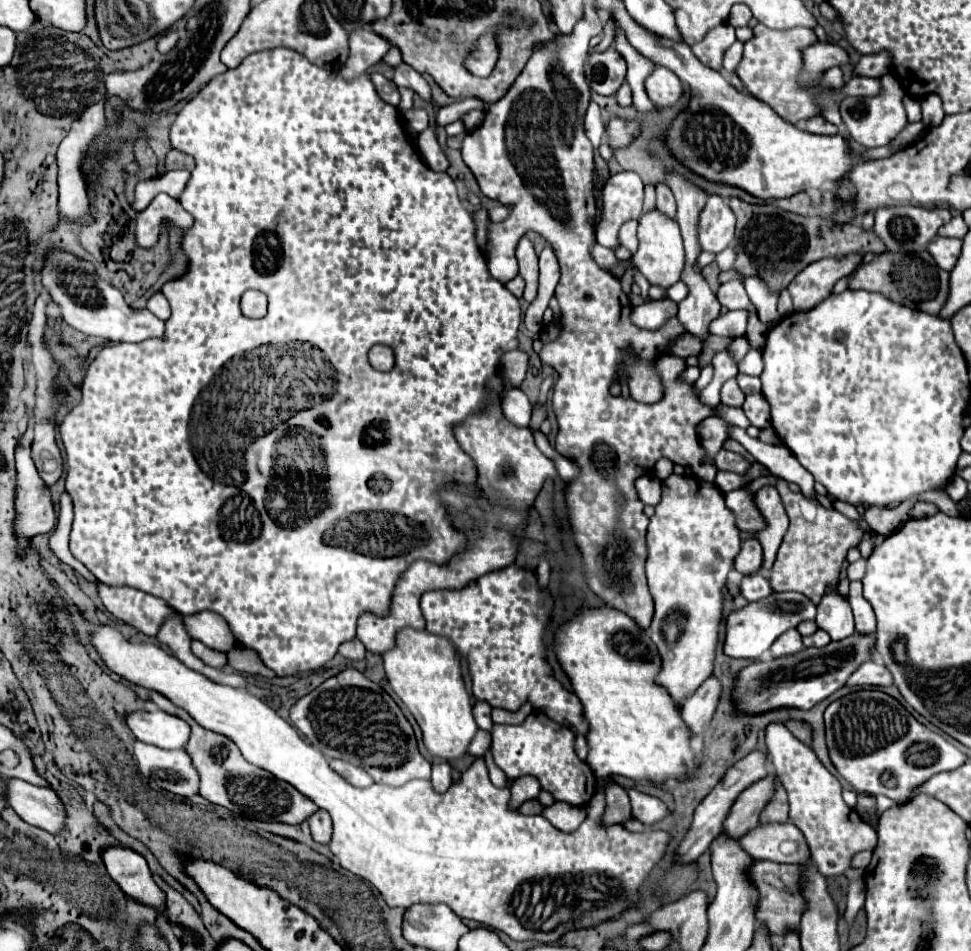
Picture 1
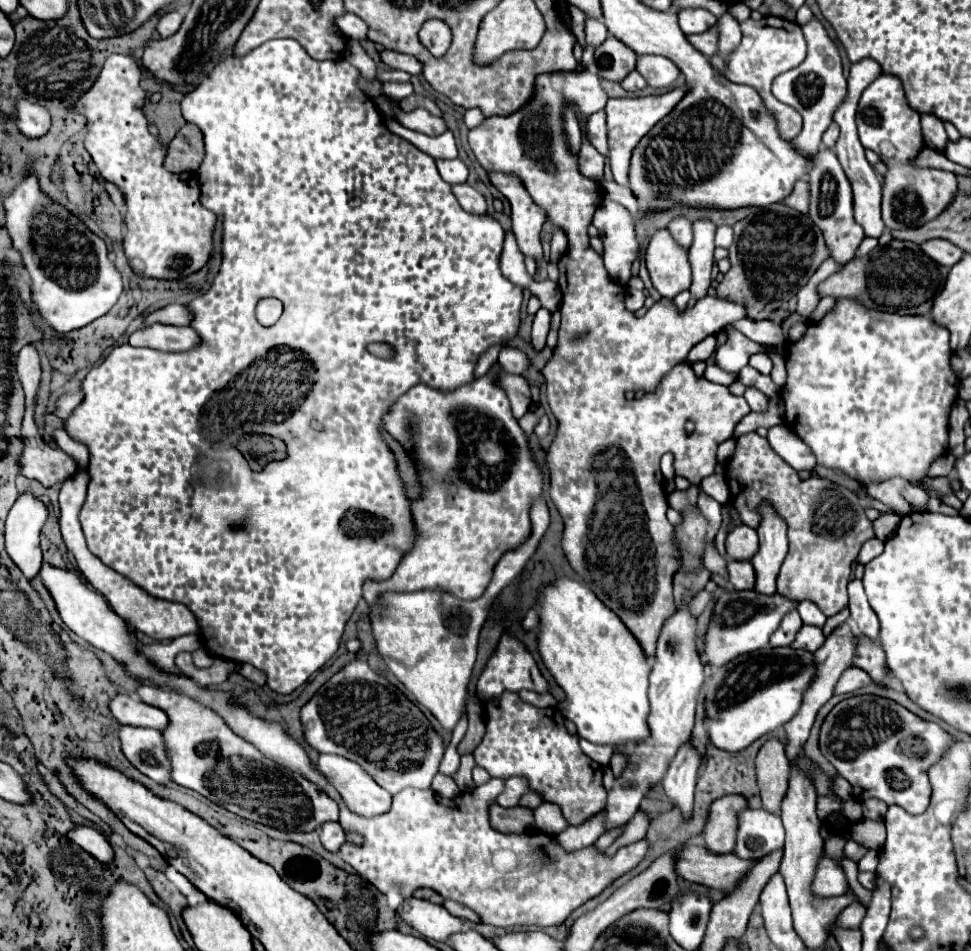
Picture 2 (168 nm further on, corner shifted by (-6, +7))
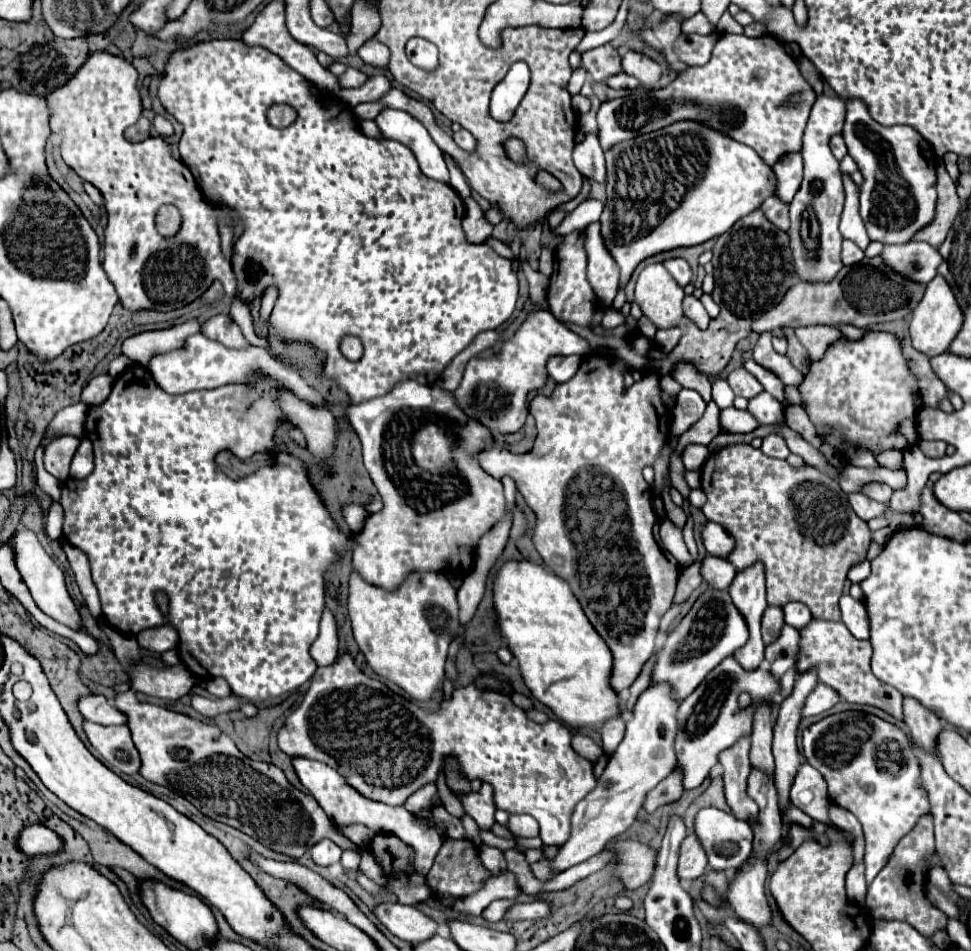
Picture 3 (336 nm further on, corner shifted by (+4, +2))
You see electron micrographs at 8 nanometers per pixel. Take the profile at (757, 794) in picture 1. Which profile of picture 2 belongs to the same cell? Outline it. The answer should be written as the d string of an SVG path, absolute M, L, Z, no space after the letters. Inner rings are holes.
M722 796L710 806L710 816L702 832L708 850L716 854L726 854L734 850L738 812L746 808L748 802L744 800L744 796Z

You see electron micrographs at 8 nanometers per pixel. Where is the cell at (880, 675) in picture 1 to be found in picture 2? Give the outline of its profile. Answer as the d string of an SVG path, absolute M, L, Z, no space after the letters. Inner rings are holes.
M850 666L840 676L834 692L836 694L846 694L846 692L854 692L854 690L858 690L862 686L868 686L868 684L872 684L872 678L868 676L868 672L860 672L860 668Z

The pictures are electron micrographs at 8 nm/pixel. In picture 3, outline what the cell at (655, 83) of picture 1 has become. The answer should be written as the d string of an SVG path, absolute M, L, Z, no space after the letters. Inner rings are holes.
M632 49L622 55L622 71L636 77L644 85L656 85L662 75L662 69L654 59L650 59L642 51L632 51Z

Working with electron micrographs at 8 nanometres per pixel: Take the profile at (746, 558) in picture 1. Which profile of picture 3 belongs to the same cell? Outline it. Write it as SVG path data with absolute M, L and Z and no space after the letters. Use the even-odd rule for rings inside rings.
M712 521L702 527L702 541L706 551L716 557L726 557L734 549L734 537L722 525Z

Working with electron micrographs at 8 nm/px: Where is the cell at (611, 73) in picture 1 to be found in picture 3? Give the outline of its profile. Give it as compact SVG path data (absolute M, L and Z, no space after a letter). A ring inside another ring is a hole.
M602 45L582 53L582 67L596 81L606 81L608 77L620 73L620 53L610 45Z

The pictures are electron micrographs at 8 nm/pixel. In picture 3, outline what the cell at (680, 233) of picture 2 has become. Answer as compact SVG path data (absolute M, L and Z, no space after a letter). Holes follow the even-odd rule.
M668 259L668 261L664 261L664 267L668 269L668 273L674 277L674 281L680 287L686 287L690 283L692 269L690 269L690 265L684 259Z

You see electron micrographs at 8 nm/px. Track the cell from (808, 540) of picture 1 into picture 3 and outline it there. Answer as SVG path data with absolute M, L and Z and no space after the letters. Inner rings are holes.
M734 443L710 453L702 467L702 491L708 497L702 507L706 519L720 523L736 539L736 547L726 557L736 571L754 563L764 565L768 605L784 607L790 601L800 601L810 609L812 617L840 621L838 601L842 597L846 575L854 565L866 559L872 531L860 517L856 517L846 493L834 477L808 465L796 469L788 465L788 461L772 459L748 443Z

